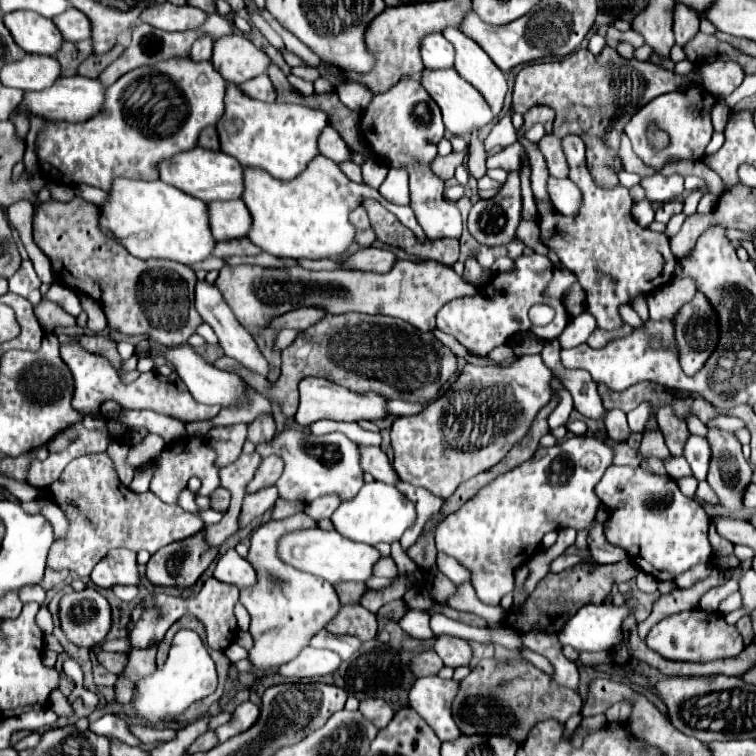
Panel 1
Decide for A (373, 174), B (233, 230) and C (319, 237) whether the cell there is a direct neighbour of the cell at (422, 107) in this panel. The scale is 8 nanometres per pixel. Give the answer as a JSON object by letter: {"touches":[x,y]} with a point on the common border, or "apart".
{"A":{"touches":[382,162]},"B":"apart","C":{"touches":[418,221]}}

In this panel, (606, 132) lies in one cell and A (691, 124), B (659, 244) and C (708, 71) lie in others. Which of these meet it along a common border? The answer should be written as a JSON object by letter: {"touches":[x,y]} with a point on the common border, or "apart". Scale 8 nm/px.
{"A":{"touches":[656,97]},"B":{"touches":[586,164]},"C":{"touches":[699,75]}}

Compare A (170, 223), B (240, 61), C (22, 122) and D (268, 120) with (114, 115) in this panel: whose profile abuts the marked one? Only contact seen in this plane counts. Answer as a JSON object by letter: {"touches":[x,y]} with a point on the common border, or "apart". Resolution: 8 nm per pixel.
{"A":{"touches":[130,178]},"B":{"touches":[217,71]},"C":{"touches":[84,120]},"D":{"touches":[224,104]}}

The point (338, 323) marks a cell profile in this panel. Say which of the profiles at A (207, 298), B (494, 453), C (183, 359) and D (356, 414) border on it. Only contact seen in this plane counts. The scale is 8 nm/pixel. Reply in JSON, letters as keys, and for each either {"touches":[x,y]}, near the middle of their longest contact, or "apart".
{"A":{"touches":[245,366]},"B":{"touches":[444,389]},"C":{"touches":[231,372]},"D":{"touches":[334,383]}}

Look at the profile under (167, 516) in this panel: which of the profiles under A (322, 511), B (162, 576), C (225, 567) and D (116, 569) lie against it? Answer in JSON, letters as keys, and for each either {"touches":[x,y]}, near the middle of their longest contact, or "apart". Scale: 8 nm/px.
{"A":"apart","B":{"touches":[176,541]},"C":"apart","D":{"touches":[108,552]}}

